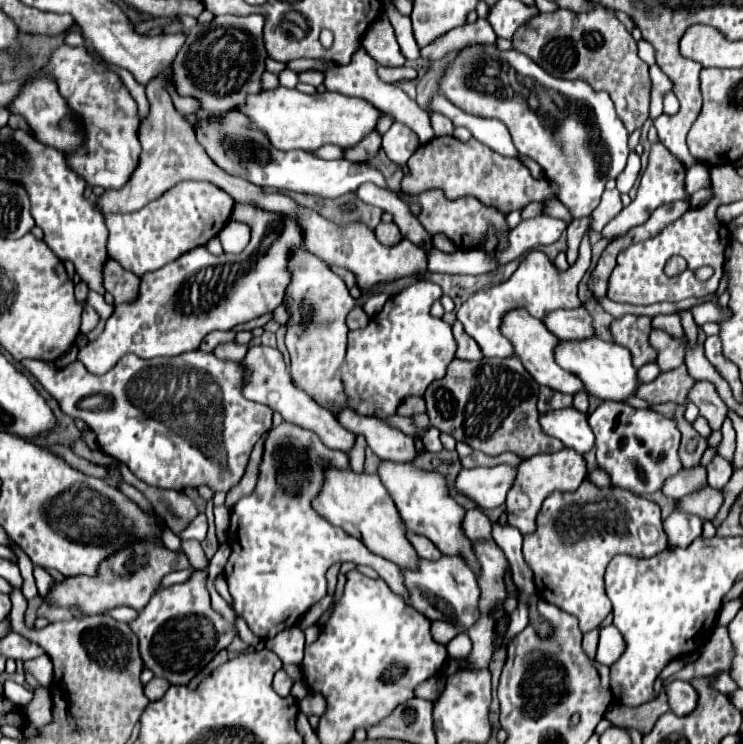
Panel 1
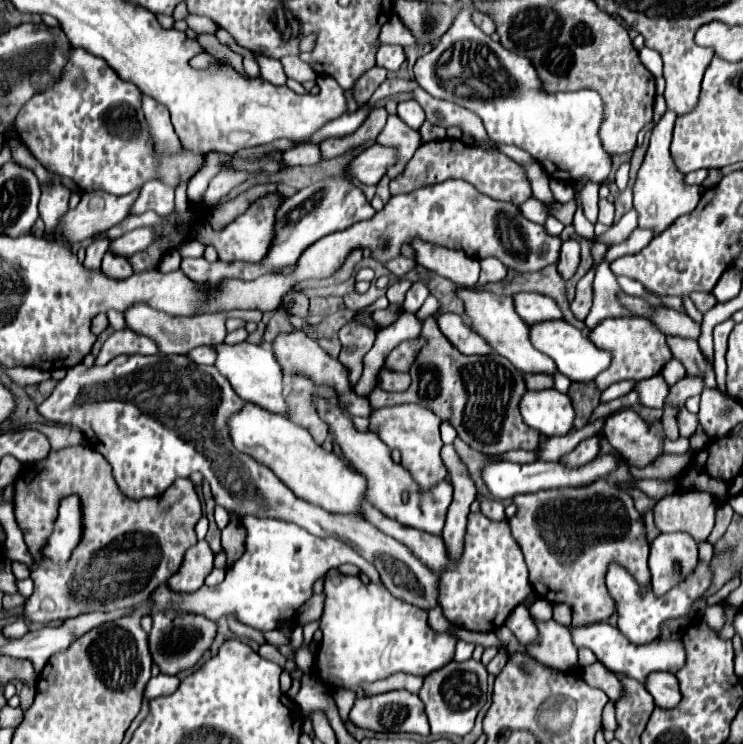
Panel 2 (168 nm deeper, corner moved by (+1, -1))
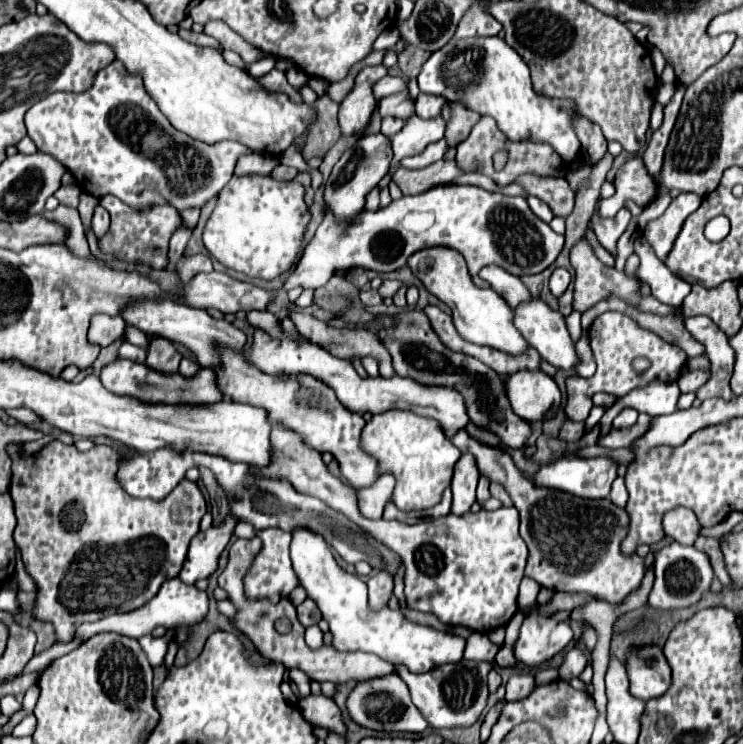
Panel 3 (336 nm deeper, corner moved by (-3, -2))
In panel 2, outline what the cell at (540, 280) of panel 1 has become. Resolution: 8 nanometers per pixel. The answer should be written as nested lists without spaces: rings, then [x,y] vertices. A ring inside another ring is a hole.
[[[586,183],[580,189],[580,199],[582,199],[582,207],[584,207],[584,215],[590,223],[598,221],[598,185],[594,183]]]

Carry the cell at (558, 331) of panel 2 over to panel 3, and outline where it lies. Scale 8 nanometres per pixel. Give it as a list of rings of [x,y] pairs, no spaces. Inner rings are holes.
[[[532,298],[526,302],[520,302],[514,308],[514,326],[520,330],[520,334],[524,336],[524,340],[536,348],[542,356],[542,360],[546,360],[548,364],[556,366],[556,368],[564,368],[564,370],[572,370],[578,364],[578,356],[574,350],[574,342],[568,336],[566,324],[564,324],[564,316],[560,312],[554,312],[546,306],[546,302],[542,302],[540,298]]]

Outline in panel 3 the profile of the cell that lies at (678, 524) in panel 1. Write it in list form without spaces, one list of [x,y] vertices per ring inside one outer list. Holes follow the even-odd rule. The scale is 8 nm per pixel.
[[[672,542],[670,546],[662,548],[656,554],[654,560],[654,570],[656,570],[656,580],[650,592],[650,606],[658,610],[678,610],[696,604],[704,592],[710,590],[710,584],[714,580],[712,566],[708,562],[708,556],[694,546],[680,546],[678,542]]]

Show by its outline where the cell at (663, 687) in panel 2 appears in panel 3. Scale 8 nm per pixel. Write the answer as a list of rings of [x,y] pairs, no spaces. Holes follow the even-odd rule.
[[[636,646],[628,652],[626,674],[634,698],[648,700],[664,694],[670,686],[670,666],[660,646]]]

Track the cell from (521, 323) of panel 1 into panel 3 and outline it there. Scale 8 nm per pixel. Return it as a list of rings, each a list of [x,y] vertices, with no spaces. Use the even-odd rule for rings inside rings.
[[[446,246],[418,250],[408,258],[408,268],[426,286],[428,292],[438,296],[452,310],[454,328],[464,340],[480,346],[490,346],[508,354],[522,354],[528,348],[516,326],[512,326],[512,308],[492,288],[478,288],[472,282],[464,256],[458,250]]]

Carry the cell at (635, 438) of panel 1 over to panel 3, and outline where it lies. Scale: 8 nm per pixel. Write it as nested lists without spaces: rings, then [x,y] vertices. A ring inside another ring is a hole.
[[[624,408],[616,418],[614,418],[614,428],[630,428],[636,424],[638,412],[634,408]]]

